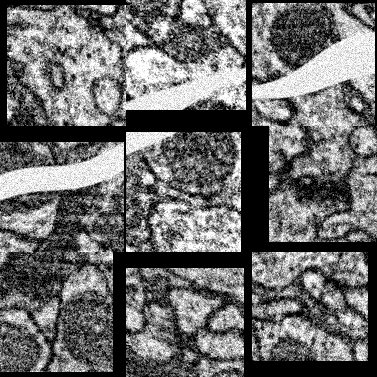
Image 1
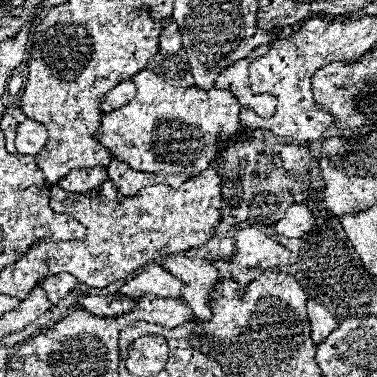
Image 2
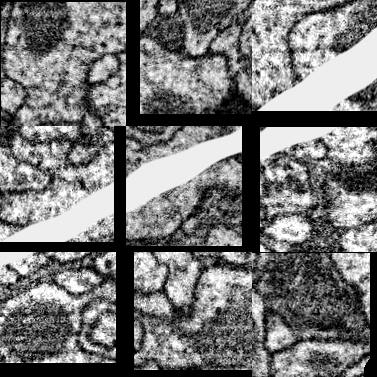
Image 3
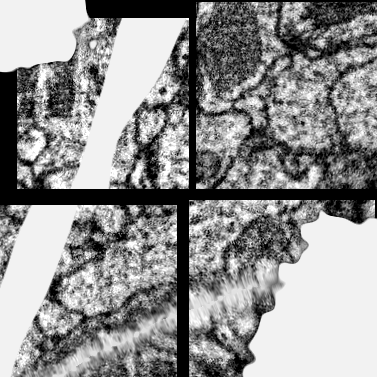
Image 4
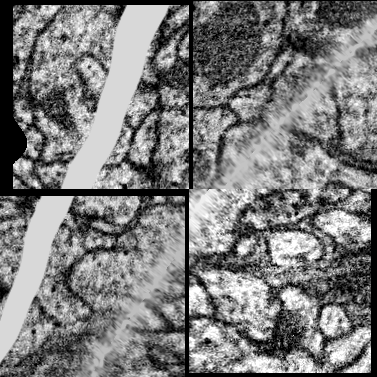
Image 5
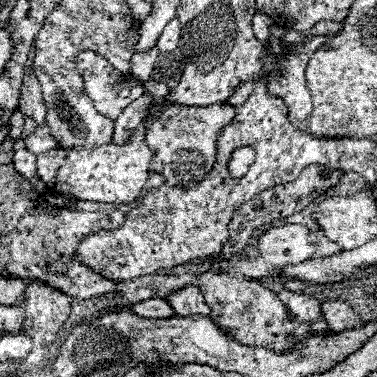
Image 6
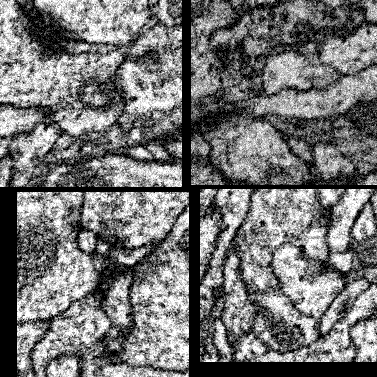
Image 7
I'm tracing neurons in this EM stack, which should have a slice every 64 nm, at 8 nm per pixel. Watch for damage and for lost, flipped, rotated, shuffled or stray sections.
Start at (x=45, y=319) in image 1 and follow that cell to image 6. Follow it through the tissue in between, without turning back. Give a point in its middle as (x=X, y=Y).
(x=340, y=317)

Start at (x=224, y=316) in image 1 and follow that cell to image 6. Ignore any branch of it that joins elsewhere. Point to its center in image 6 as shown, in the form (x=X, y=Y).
(x=185, y=303)

